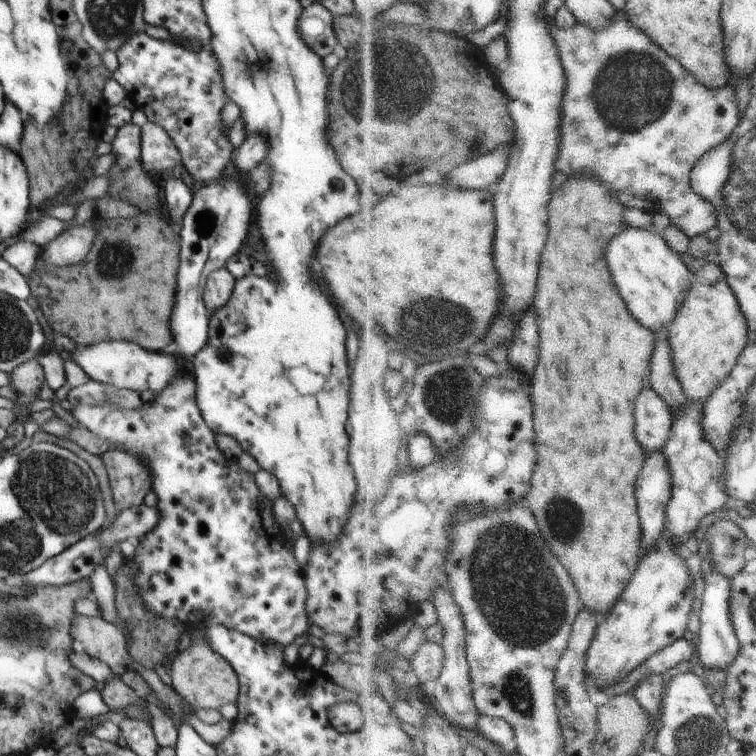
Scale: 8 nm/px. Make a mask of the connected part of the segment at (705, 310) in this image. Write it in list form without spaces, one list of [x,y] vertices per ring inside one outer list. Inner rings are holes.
[[[716,257],[706,262],[704,267],[694,275],[694,288],[692,294],[678,314],[678,318],[669,328],[670,344],[675,352],[672,352],[672,360],[675,360],[676,372],[682,382],[682,388],[690,401],[707,402],[718,389],[725,384],[726,380],[737,368],[738,361],[741,360],[742,354],[750,344],[750,327],[749,318],[745,310],[742,310],[742,303],[738,300],[738,295],[734,292],[730,284],[729,275],[723,269]]]

